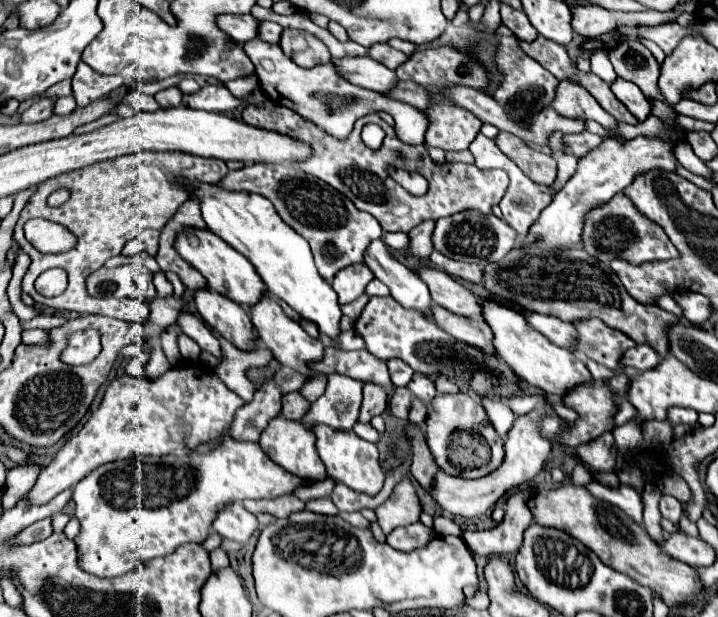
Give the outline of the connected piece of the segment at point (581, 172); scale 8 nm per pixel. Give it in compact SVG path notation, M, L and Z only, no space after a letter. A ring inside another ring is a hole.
M636 137L626 143L608 141L602 139L600 147L594 151L588 151L584 157L578 159L578 169L574 177L554 195L552 203L540 213L538 221L530 227L526 243L534 243L540 239L546 247L566 247L570 249L574 243L582 239L582 227L584 219L590 213L590 209L600 207L602 203L608 203L616 193L620 193L624 187L628 187L634 179L634 175L660 169L660 171L674 171L678 167L672 147L676 143L664 143L660 139L646 139Z

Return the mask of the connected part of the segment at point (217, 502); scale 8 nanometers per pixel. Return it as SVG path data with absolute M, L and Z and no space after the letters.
M224 439L216 449L212 449L206 455L164 455L164 457L134 457L134 459L124 459L124 461L114 461L114 463L104 463L102 467L96 467L94 471L90 471L90 475L86 475L86 479L80 479L74 485L74 503L76 503L76 517L82 525L80 535L74 539L78 545L78 553L80 553L80 565L82 569L86 569L88 573L100 575L100 577L116 577L122 573L128 573L132 569L136 569L138 565L154 559L154 557L162 557L162 555L170 555L174 553L180 545L184 543L202 543L212 527L212 519L216 517L216 513L226 507L232 501L244 501L248 497L252 499L272 499L272 497L280 497L286 493L292 493L296 487L300 487L300 479L296 475L290 475L288 471L284 471L282 467L278 467L276 463L272 463L266 453L262 451L262 447L258 443L246 443L246 441L234 441L234 439Z

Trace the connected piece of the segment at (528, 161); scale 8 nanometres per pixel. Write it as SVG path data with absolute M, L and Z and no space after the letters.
M504 131L496 137L496 145L534 183L540 183L540 185L552 185L554 183L554 179L556 179L556 161L554 161L554 157L528 147L522 139L518 139L510 133L504 133Z

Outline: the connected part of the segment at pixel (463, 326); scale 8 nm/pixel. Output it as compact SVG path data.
M438 305L432 307L432 317L456 341L472 345L472 347L480 349L484 355L496 357L496 351L494 351L494 345L492 345L494 335L492 335L486 321L474 321L474 319L460 317L460 315L454 315L454 313L446 311L444 307L438 307Z

